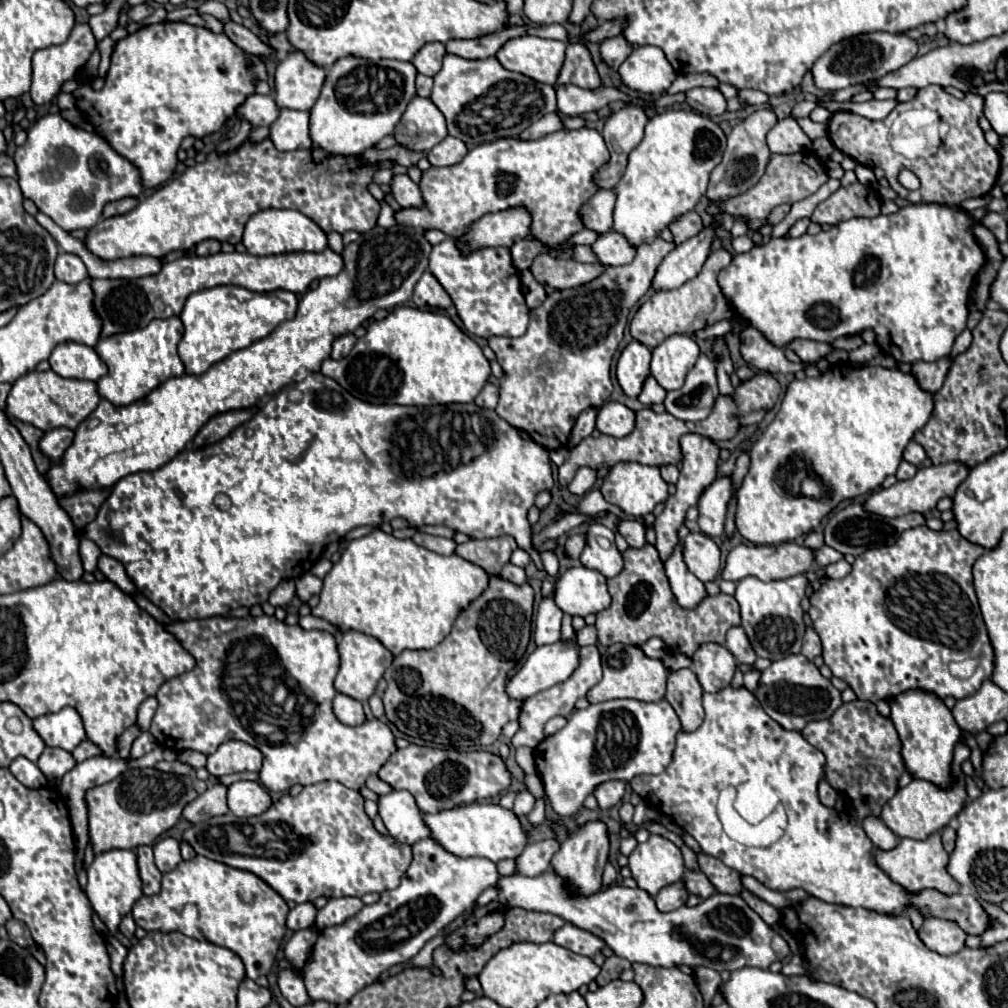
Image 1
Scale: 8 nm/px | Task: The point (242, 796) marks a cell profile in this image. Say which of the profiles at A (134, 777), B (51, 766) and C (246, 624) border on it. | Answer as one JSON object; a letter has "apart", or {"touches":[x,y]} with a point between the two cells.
{"A":"apart","B":"apart","C":{"touches":[265,787]}}

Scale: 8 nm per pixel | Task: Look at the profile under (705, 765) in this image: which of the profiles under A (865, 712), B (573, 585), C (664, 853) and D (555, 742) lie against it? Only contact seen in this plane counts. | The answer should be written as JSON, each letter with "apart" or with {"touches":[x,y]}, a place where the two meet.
{"A":{"touches":[816,749]},"B":"apart","C":"apart","D":{"touches":[665,767]}}

